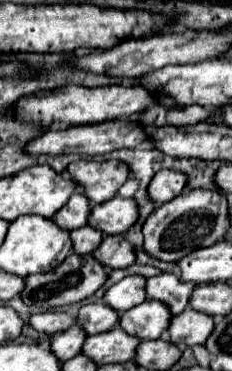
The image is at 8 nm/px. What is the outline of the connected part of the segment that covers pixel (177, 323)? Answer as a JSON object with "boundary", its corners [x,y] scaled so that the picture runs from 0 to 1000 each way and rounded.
{"boundary":[[[806,827],[789,844],[737,860],[737,876],[720,892],[728,892],[737,919],[789,941],[789,935],[832,935],[832,930],[875,930],[901,914],[918,881],[927,881],[918,854]]]}

